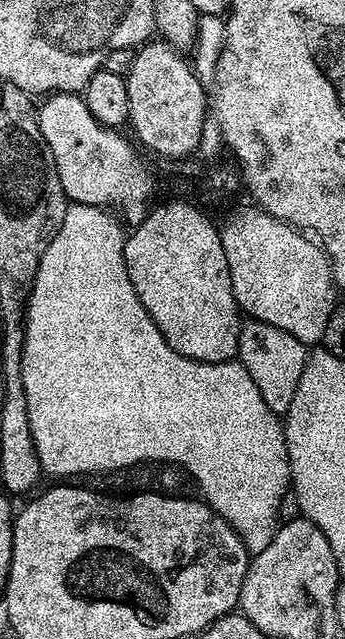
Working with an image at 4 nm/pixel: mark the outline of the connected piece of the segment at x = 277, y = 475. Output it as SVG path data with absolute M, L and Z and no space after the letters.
M69 203L65 206L65 214L63 215L63 223L59 227L59 231L51 239L51 243L47 247L47 251L43 251L41 262L37 268L37 274L33 280L33 285L29 288L29 300L25 302L25 338L23 339L23 363L21 370L23 371L23 379L19 382L19 387L23 391L23 395L27 395L27 419L31 423L31 439L35 443L35 451L39 455L39 463L42 470L46 474L54 473L57 479L73 479L76 473L101 473L104 469L125 469L136 467L142 461L170 461L176 465L183 466L189 472L190 478L201 488L200 496L206 505L210 505L217 514L220 515L225 522L239 535L239 539L243 539L243 543L247 547L250 555L263 551L263 547L267 547L267 543L271 543L271 539L277 534L279 528L279 520L277 516L281 513L281 500L284 499L285 493L290 492L291 478L289 476L289 452L287 451L287 443L285 442L285 427L282 418L275 411L271 411L267 407L266 400L259 395L259 388L251 379L251 375L247 373L247 367L241 365L237 359L224 361L223 363L207 363L206 361L196 361L195 359L187 359L187 355L179 355L179 351L175 351L175 347L171 347L171 343L167 343L167 339L163 339L163 335L159 331L159 327L155 327L155 323L151 319L151 315L147 315L147 307L143 307L143 303L139 299L139 295L135 291L135 287L131 283L131 279L127 275L127 267L125 266L125 238L126 230L123 228L122 222L118 220L112 212L106 211L100 205L81 205Z

